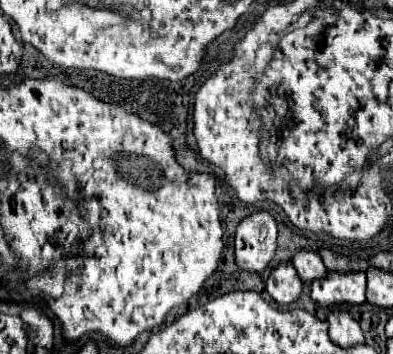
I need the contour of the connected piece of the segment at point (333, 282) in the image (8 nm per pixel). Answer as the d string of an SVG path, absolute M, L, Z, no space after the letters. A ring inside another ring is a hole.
M328 271L320 283L312 283L312 299L322 309L334 309L342 303L362 305L366 301L366 273Z

